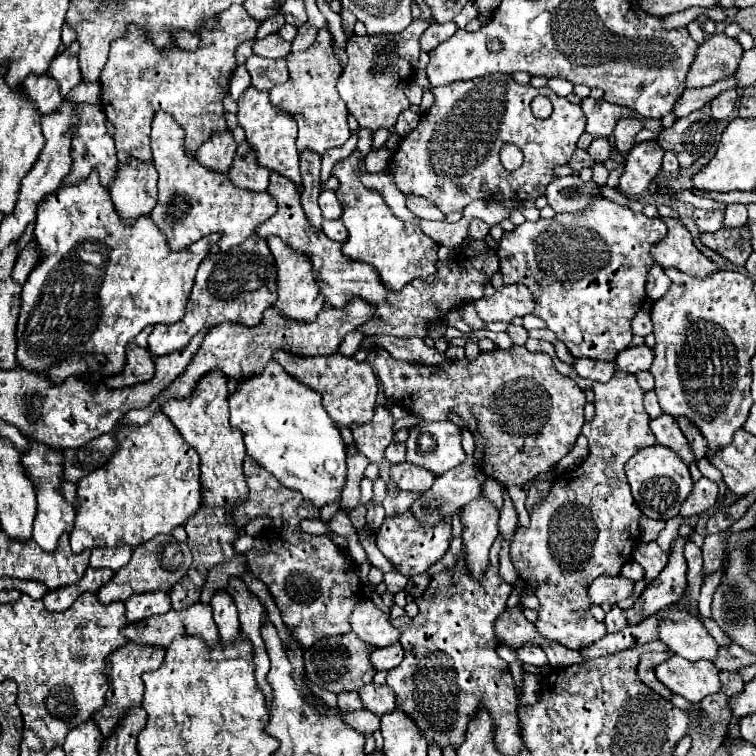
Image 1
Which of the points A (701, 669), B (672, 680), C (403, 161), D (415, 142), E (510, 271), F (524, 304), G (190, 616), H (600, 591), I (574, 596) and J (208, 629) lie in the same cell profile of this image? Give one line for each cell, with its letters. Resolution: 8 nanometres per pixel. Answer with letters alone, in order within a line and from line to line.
A B
C D
E
F
G J
H
I

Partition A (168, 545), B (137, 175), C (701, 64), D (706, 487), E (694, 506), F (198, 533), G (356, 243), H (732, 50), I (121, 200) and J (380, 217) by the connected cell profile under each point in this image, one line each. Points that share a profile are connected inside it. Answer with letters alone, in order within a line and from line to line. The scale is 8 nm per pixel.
A
B I
C H
D E
F
G J

